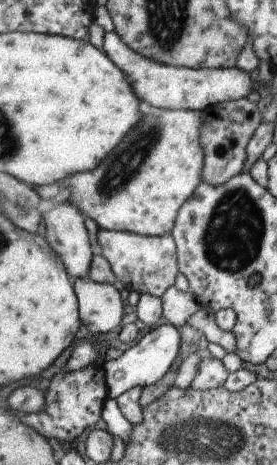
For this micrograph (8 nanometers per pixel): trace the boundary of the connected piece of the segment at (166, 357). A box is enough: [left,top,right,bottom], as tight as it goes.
[103,320,181,398]

